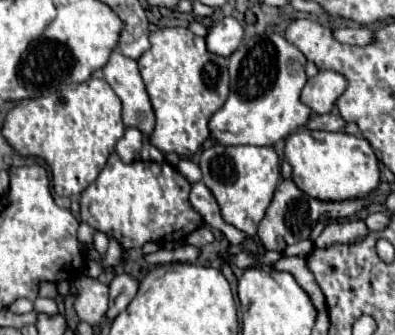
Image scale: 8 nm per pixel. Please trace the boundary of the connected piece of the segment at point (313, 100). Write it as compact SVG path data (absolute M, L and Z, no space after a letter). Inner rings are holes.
M319 71L315 77L307 81L301 91L301 101L311 107L315 113L329 113L335 101L343 95L347 87L347 79L337 75L337 71Z

